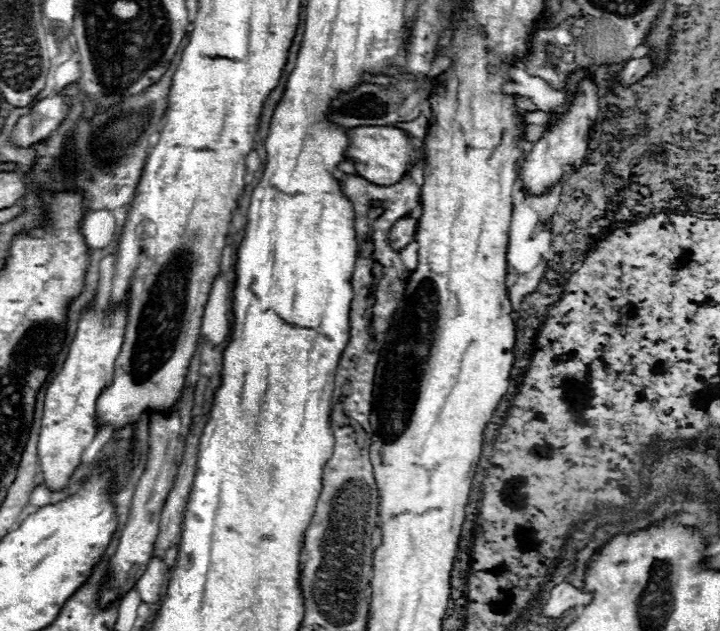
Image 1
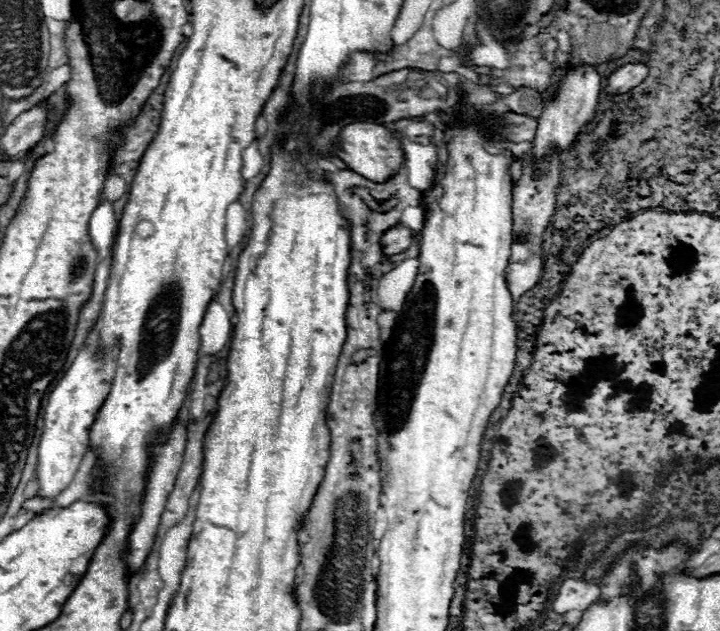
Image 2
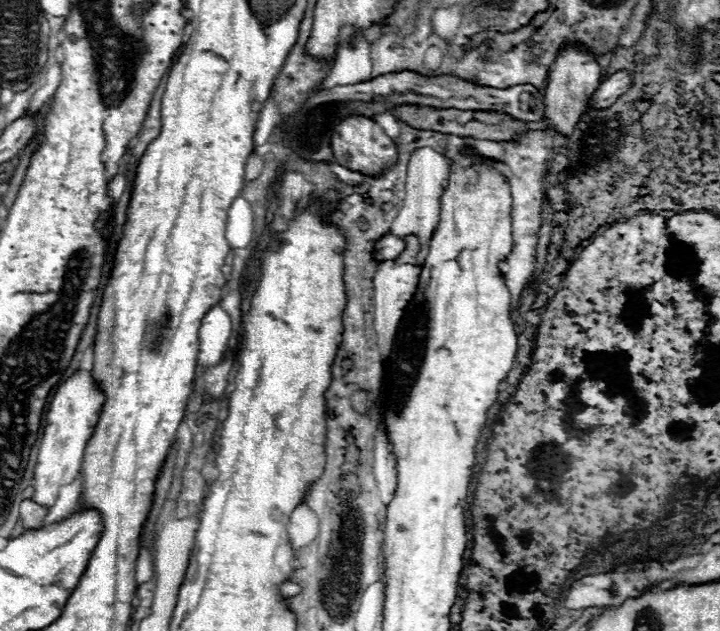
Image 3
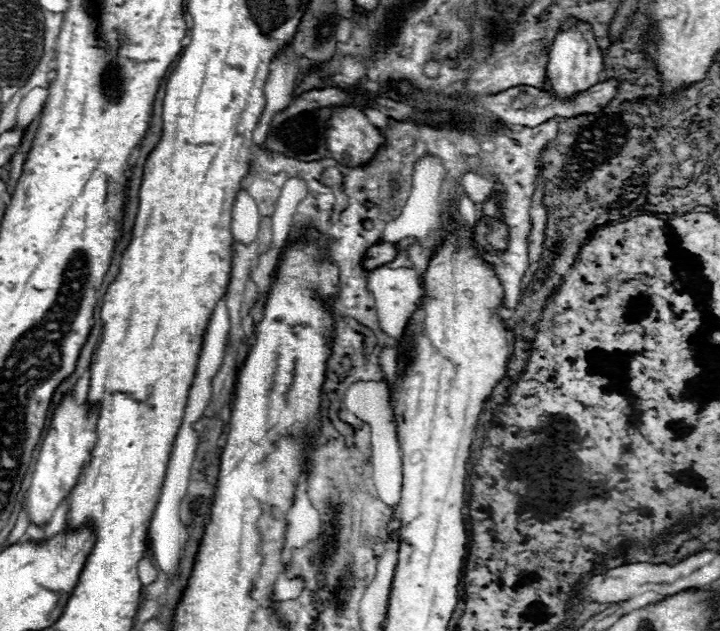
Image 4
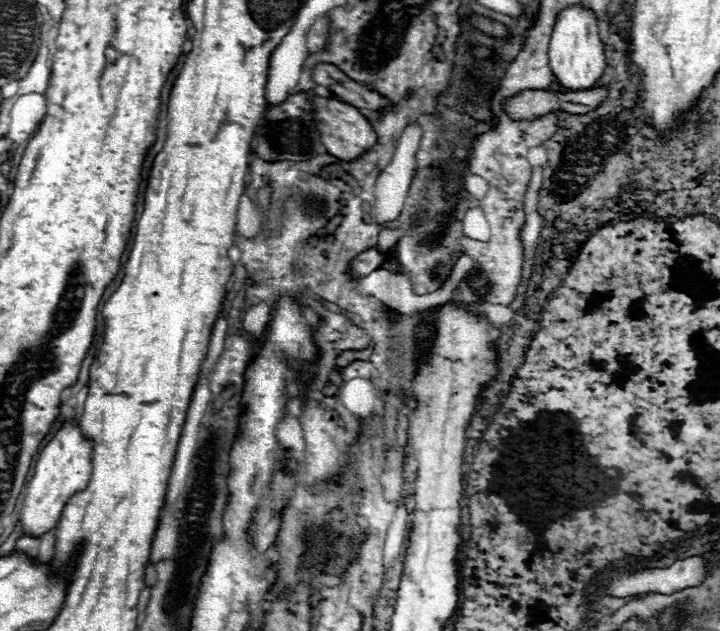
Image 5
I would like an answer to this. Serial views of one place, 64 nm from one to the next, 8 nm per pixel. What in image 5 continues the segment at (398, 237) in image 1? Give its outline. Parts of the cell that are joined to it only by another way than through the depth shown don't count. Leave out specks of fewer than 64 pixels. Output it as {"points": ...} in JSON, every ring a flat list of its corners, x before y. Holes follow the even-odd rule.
{"points":[[370,248,370,250,362,252,360,256,356,256,356,258,352,260,352,274,362,278,362,276,370,274,372,270,376,270,378,266,382,266,384,262,388,262,388,260,390,260,390,254,382,254,382,252,378,252,378,250]]}

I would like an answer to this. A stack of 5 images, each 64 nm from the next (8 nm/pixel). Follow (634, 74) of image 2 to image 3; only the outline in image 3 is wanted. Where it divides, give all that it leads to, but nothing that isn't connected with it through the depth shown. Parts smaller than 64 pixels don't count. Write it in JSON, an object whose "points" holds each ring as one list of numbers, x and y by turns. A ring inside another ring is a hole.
{"points":[[620,70,612,76,608,76,600,88,594,92,590,106,592,108,608,108,618,96,622,96,628,88,632,86,632,74,628,74,628,70]]}

